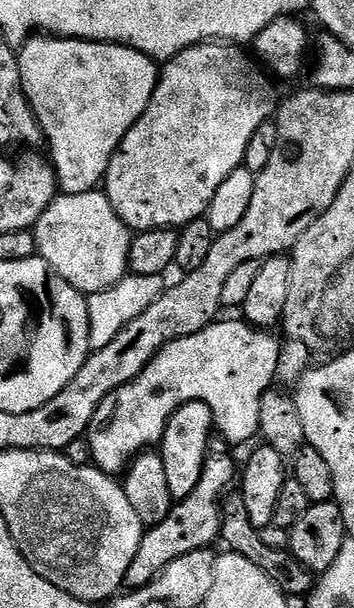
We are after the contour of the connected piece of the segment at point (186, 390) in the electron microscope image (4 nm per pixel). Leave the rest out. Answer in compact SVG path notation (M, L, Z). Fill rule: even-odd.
M217 320L202 332L194 332L194 336L186 336L166 344L166 348L162 348L154 356L154 360L146 364L137 378L130 380L130 384L118 388L110 396L106 396L102 404L98 404L98 412L94 412L94 420L88 425L86 435L92 450L91 461L98 469L105 474L119 475L137 454L159 443L166 432L170 416L174 416L174 412L188 402L204 402L212 409L212 420L219 437L221 434L224 438L236 438L240 434L240 426L257 421L257 411L247 410L240 401L243 398L259 399L265 385L263 382L274 377L280 366L280 346L268 335L271 333L267 329L249 326L243 320L224 321Z

